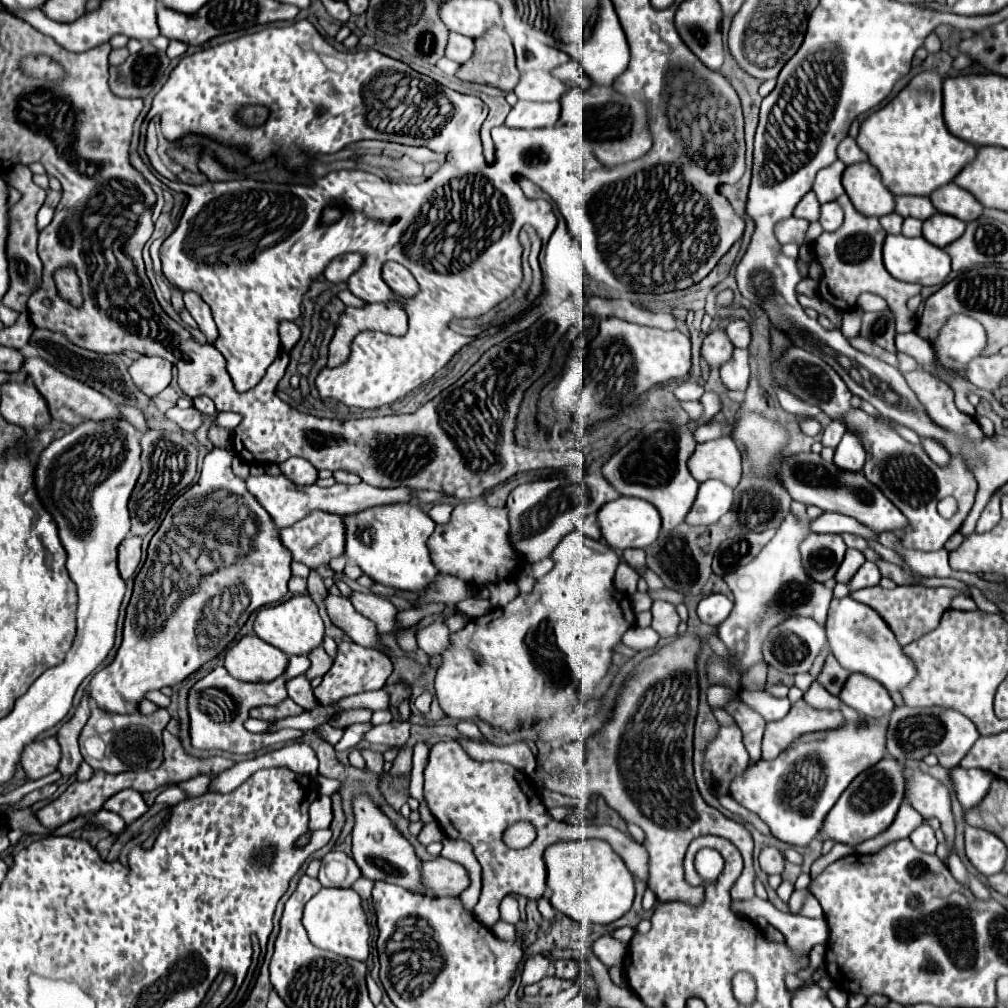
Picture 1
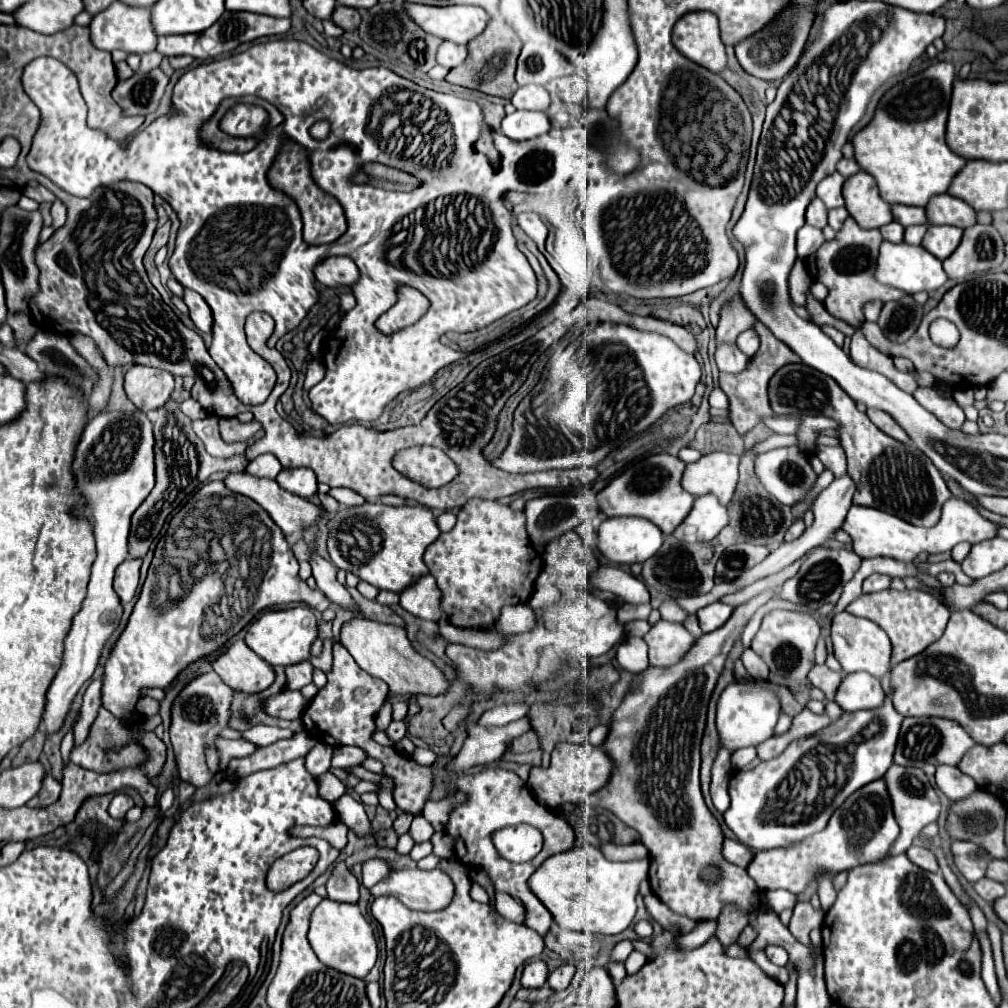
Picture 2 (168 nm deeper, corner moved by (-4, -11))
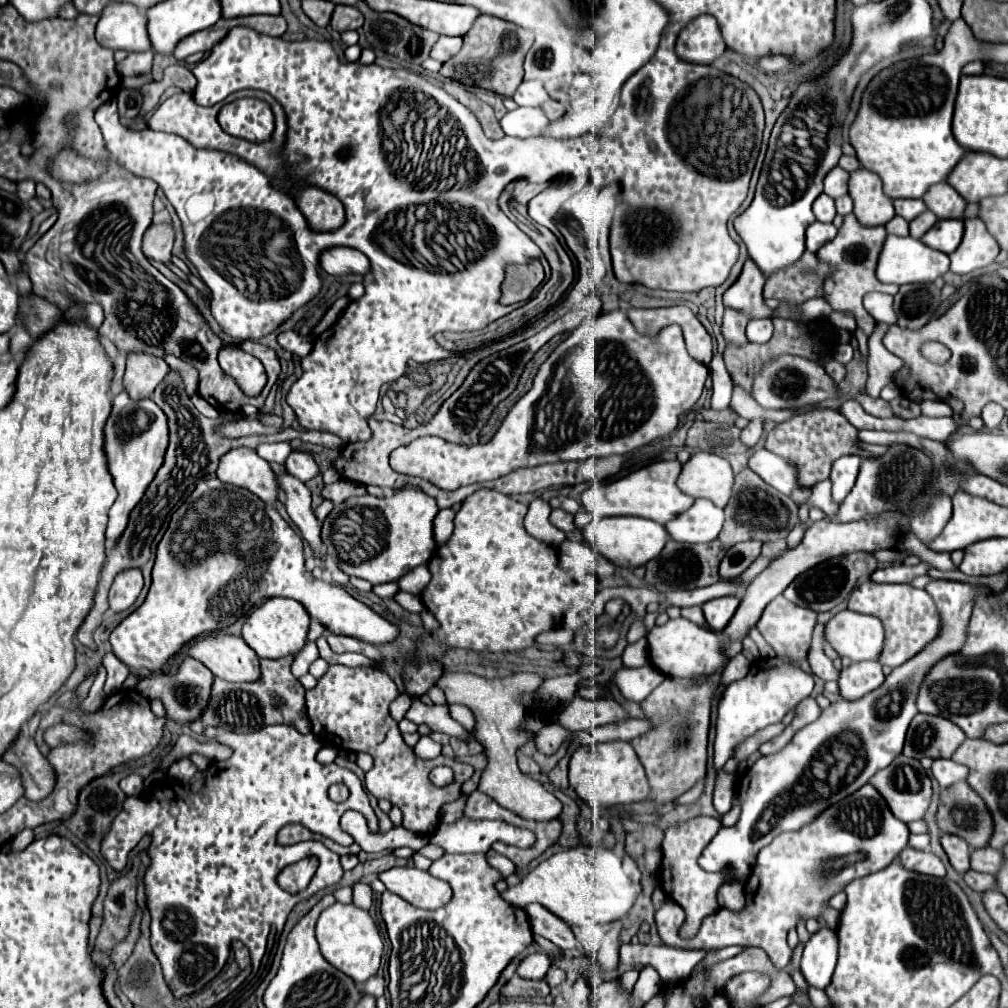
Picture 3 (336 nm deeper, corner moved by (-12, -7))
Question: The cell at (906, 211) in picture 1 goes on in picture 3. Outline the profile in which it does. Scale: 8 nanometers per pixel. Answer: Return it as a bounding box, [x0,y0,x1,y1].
[893,200,927,222]

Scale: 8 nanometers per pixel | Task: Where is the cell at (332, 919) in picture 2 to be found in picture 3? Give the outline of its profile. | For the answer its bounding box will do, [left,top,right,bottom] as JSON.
[315,902,383,986]

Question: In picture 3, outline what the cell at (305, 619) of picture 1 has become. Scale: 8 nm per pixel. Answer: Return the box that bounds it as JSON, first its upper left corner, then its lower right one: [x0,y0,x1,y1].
[241,598,311,658]

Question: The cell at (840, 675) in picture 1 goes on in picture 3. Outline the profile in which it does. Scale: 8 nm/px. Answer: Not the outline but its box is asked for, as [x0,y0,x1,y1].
[807,628,839,680]

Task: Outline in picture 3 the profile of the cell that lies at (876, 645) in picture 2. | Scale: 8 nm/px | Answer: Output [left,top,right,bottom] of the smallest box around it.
[825,610,883,662]

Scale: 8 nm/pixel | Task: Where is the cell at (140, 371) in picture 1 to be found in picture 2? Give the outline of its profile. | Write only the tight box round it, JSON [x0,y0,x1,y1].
[125,366,173,412]

